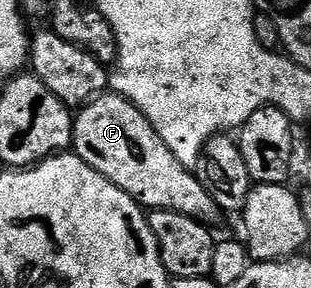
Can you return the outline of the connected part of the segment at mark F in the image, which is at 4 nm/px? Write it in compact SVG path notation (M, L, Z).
M116 93L98 95L76 112L73 120L72 154L79 156L95 173L103 173L107 181L119 185L142 208L152 211L174 211L212 225L223 215L211 201L207 189L190 168L184 167L163 145L163 137L155 133L151 121L134 103Z

